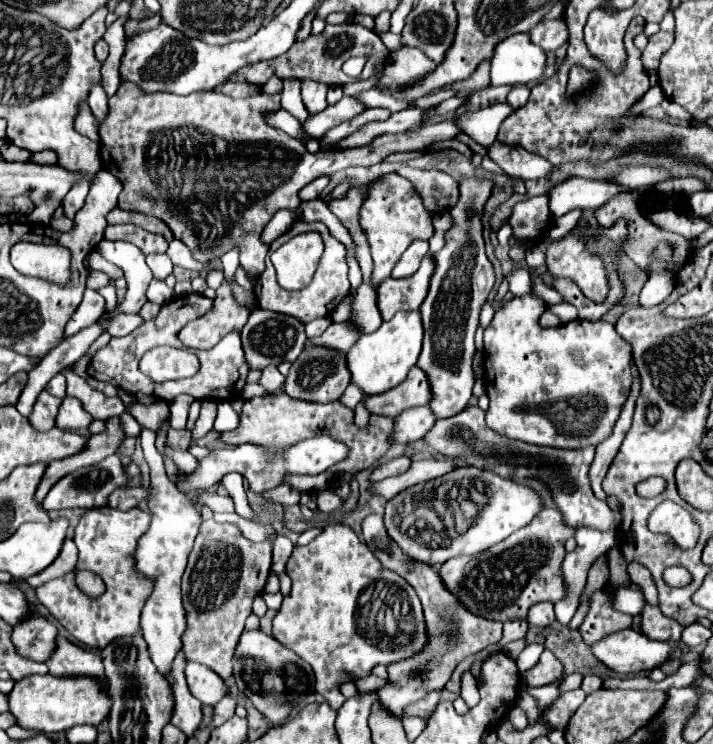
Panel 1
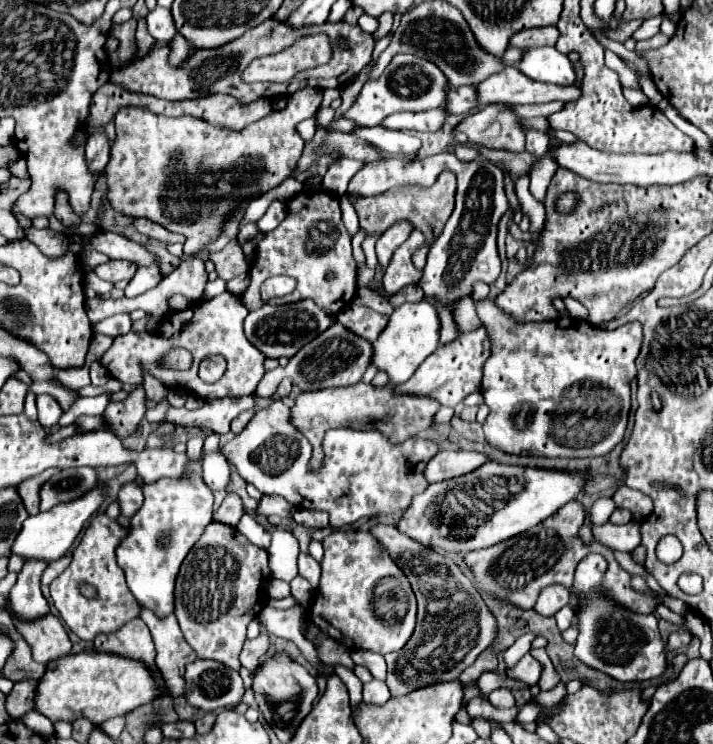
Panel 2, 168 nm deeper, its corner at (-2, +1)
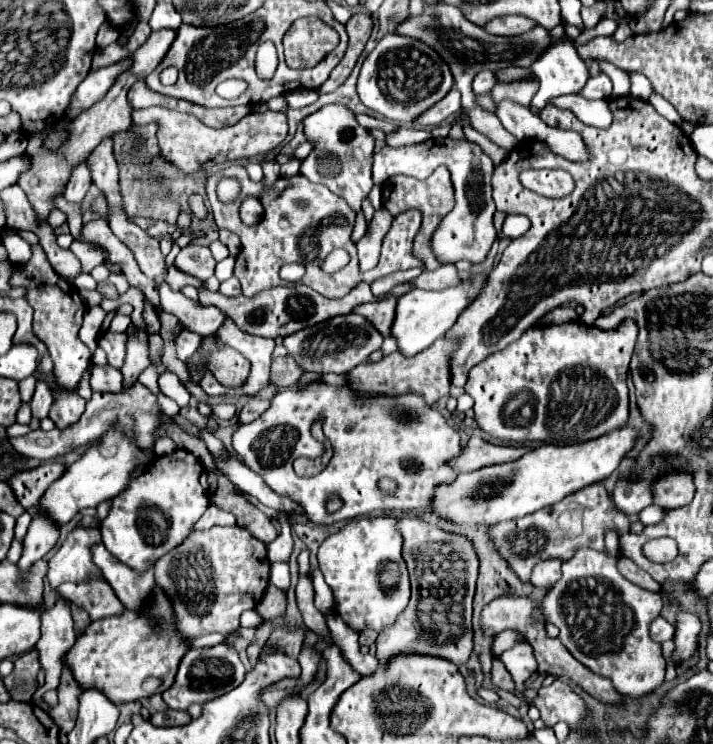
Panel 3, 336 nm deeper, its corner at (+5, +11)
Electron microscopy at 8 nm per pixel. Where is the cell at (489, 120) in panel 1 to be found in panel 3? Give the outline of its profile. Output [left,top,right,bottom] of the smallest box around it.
[550,95,612,129]

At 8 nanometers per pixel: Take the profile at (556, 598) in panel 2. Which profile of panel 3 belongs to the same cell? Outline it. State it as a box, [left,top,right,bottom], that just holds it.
[530,561,562,589]

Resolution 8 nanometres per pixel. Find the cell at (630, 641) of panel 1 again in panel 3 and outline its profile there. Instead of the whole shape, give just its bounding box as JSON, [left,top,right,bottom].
[542,531,666,699]

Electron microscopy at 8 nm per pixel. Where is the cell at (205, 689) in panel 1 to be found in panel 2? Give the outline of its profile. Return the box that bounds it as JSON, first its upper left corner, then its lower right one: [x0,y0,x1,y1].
[185,659,245,711]

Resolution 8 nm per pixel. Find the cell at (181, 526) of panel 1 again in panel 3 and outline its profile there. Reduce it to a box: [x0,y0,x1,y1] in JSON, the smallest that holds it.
[100,449,206,571]

